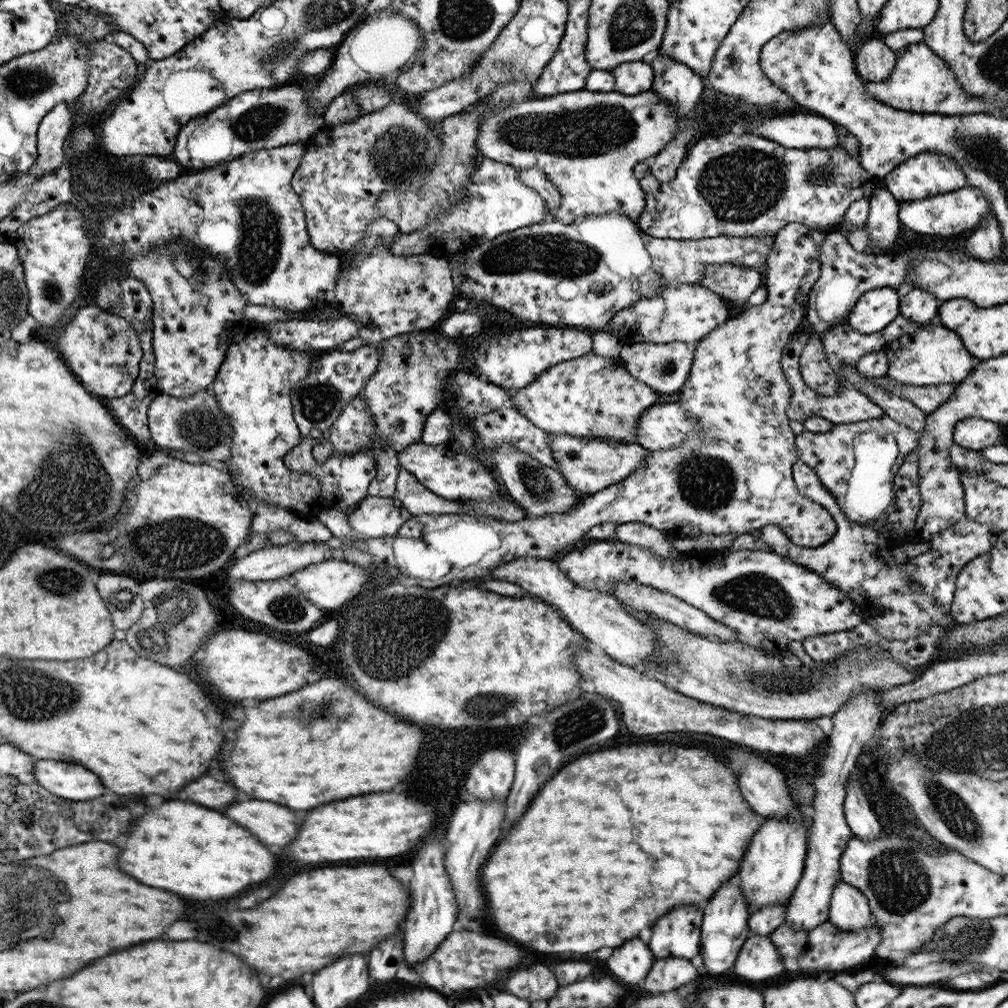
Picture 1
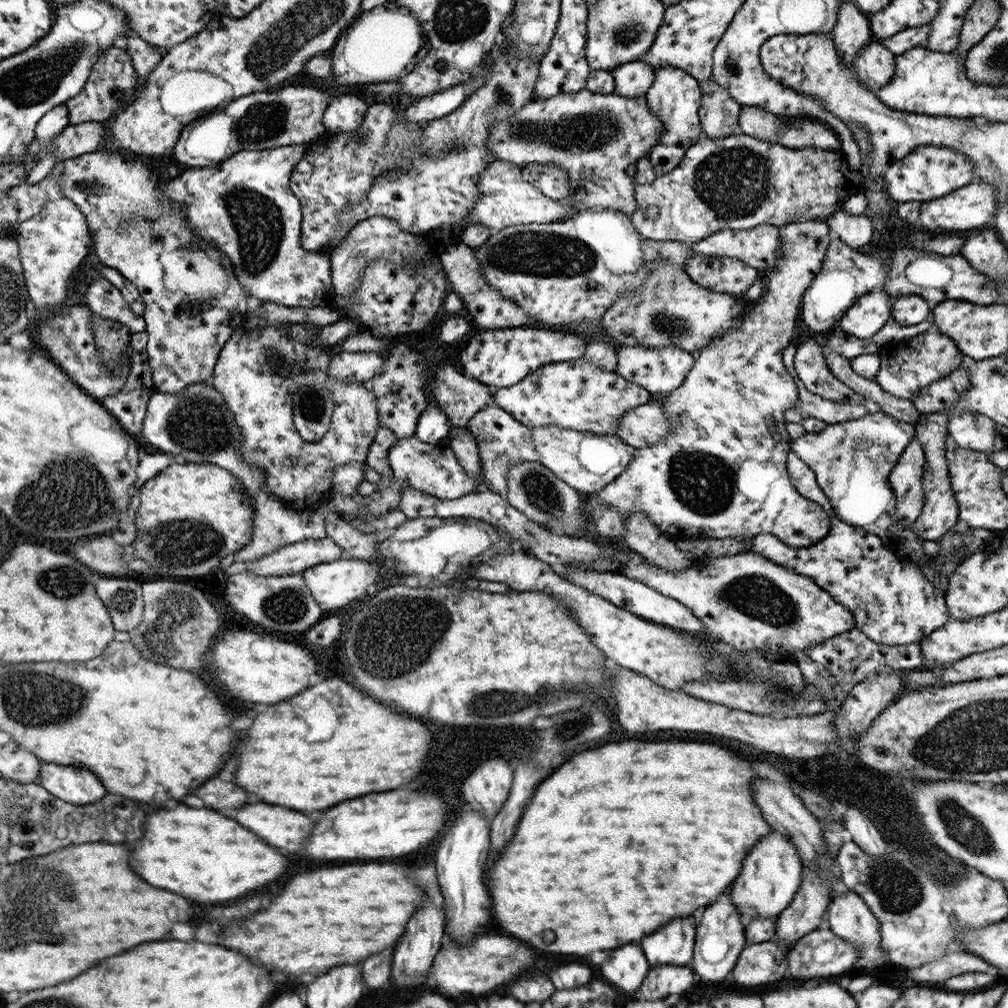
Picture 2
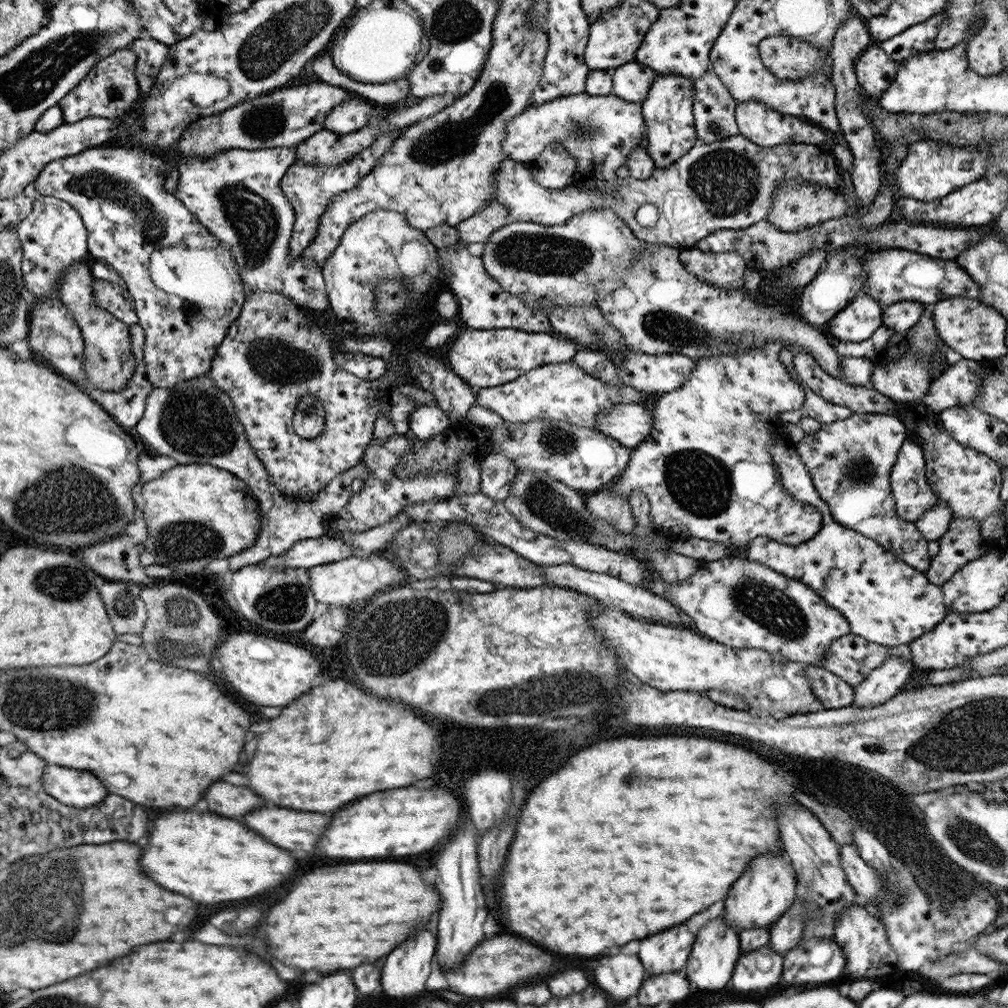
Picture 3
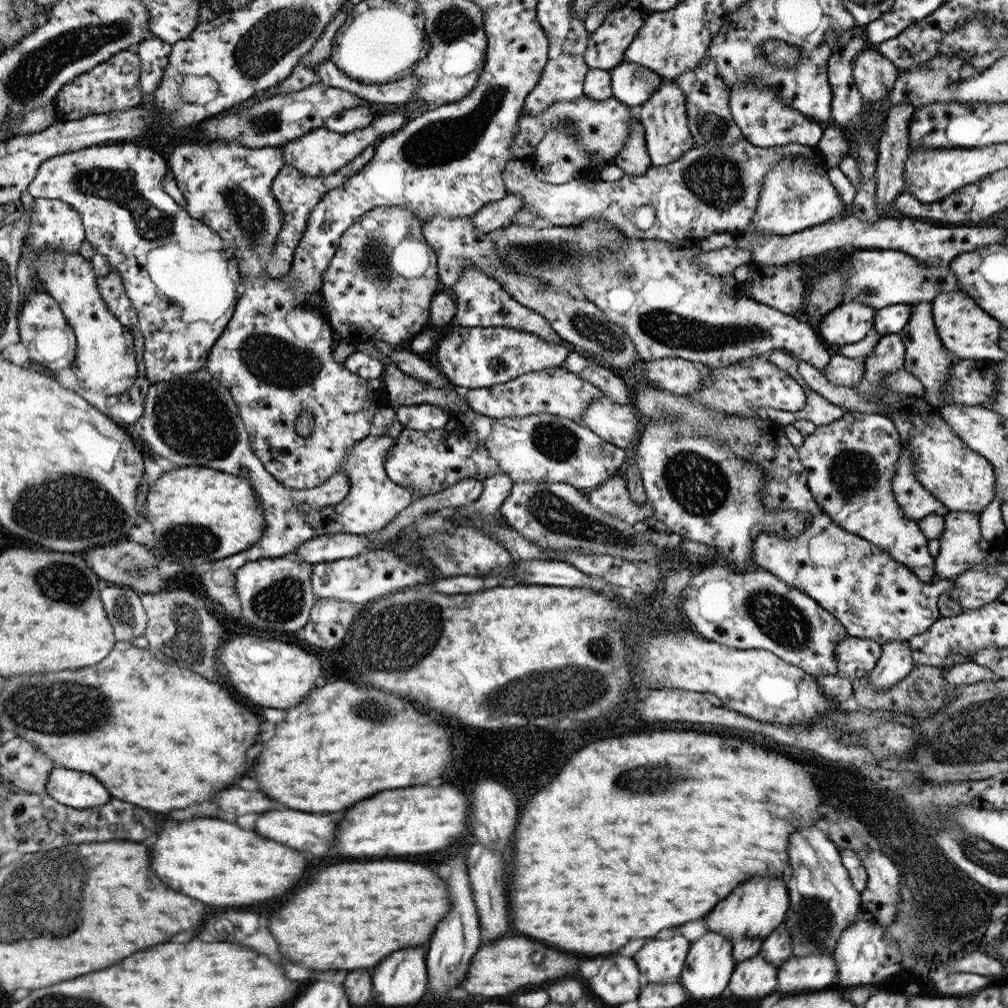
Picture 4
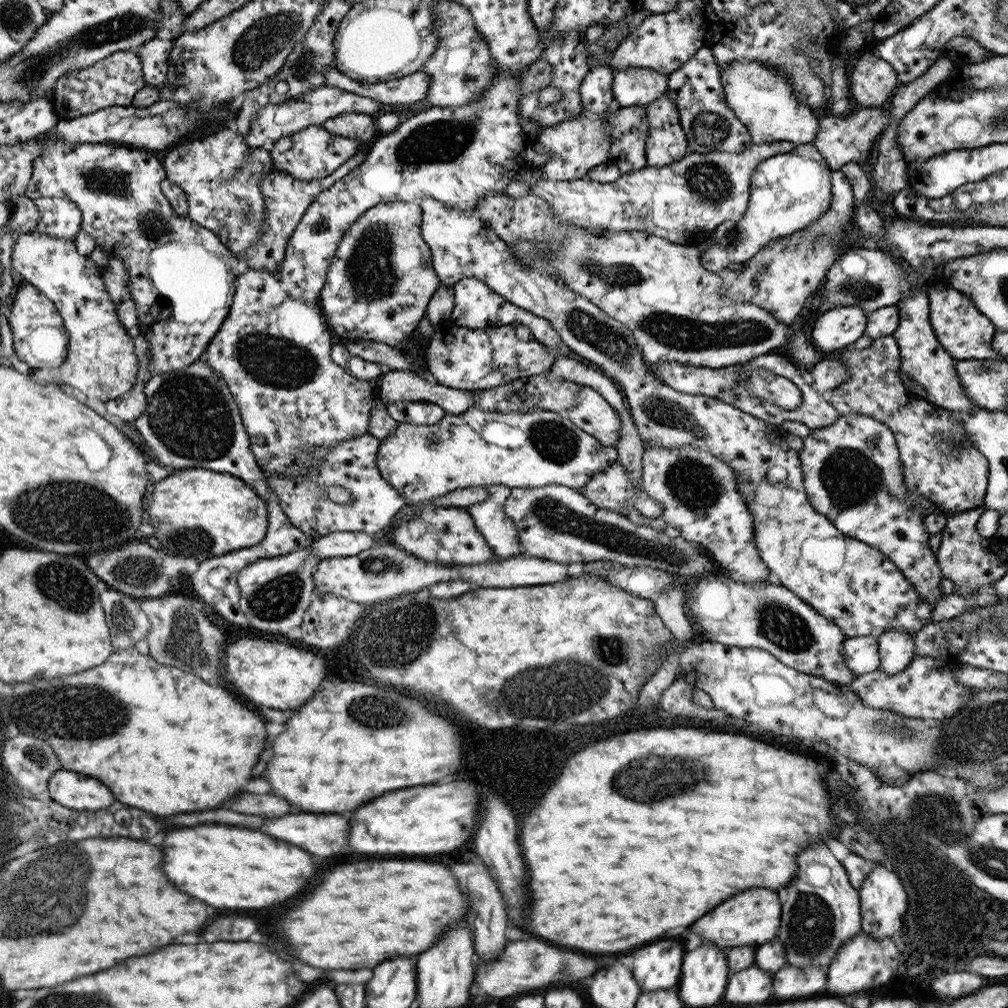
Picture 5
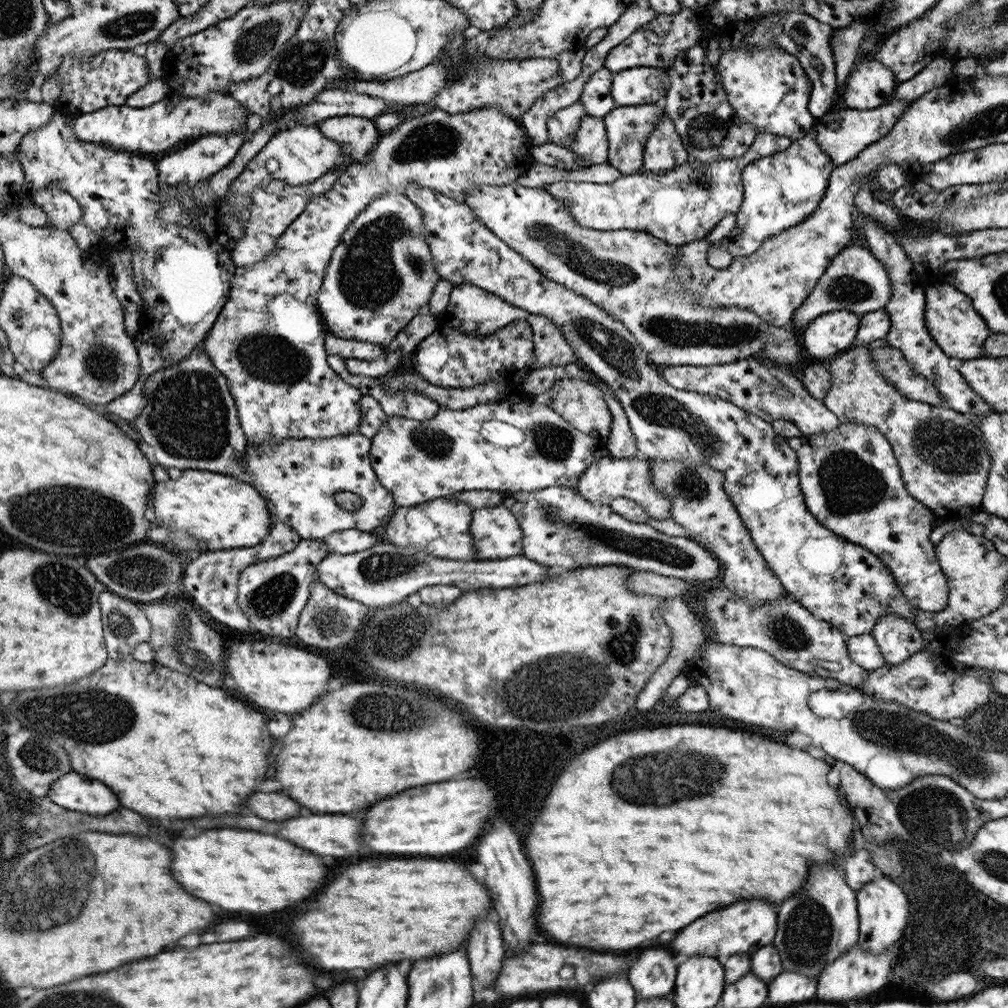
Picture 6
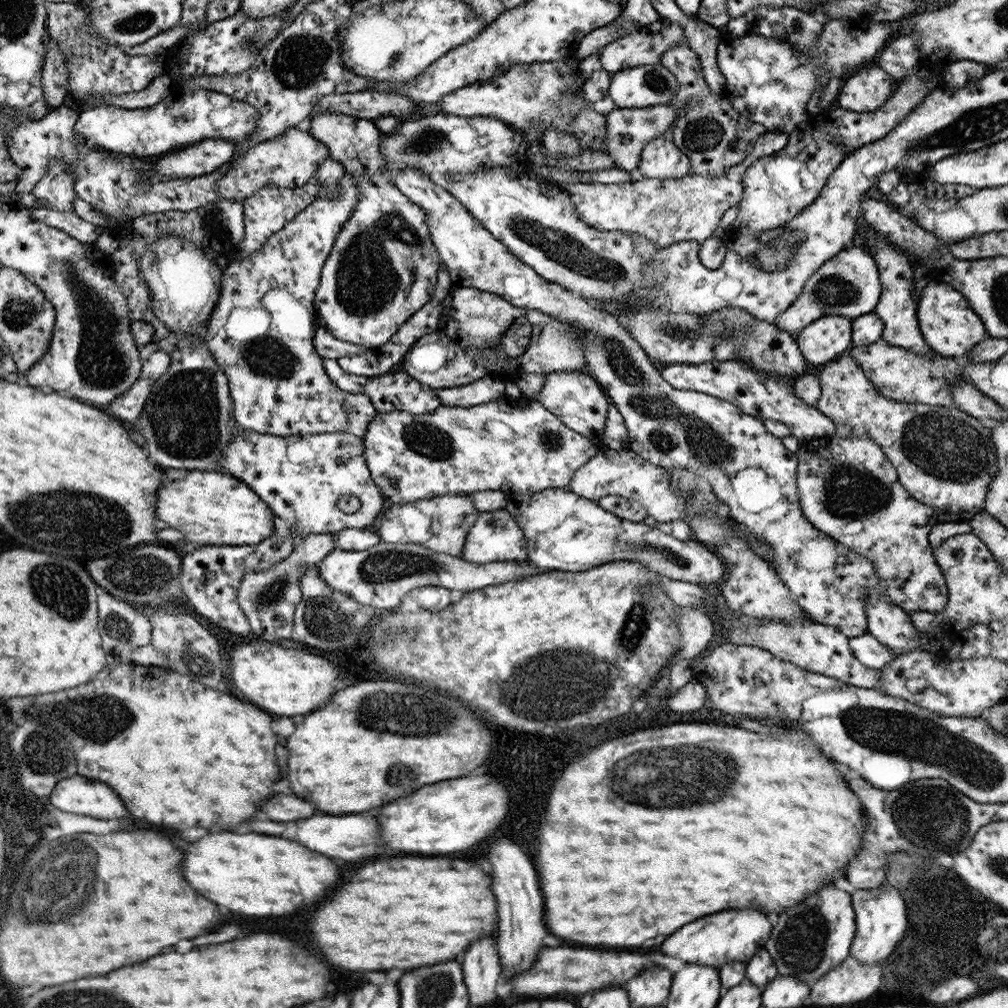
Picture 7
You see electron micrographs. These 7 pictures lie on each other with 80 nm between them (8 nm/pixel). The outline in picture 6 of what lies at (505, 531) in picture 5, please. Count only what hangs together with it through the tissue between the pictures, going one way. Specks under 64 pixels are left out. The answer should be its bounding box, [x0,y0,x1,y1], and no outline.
[470,492,523,561]

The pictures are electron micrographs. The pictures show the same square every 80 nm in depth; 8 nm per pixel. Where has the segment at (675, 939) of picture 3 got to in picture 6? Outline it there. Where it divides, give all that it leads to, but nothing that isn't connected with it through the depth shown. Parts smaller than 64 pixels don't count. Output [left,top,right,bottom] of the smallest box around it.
[626,948,678,1000]

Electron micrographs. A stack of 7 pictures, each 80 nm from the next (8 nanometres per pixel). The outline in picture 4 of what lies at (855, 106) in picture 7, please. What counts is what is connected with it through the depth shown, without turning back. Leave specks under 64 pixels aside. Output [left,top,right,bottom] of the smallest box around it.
[853,48,899,102]

